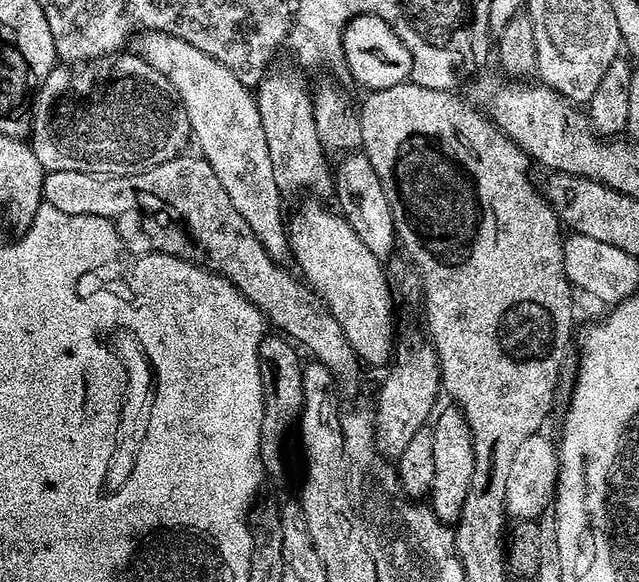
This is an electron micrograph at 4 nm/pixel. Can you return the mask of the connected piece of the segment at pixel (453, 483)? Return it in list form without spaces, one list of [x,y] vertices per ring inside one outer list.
[[[455,405],[441,406],[431,424],[434,437],[434,485],[430,492],[432,511],[443,523],[452,525],[462,513],[466,493],[470,489],[470,477],[474,477],[474,441],[466,417]]]

